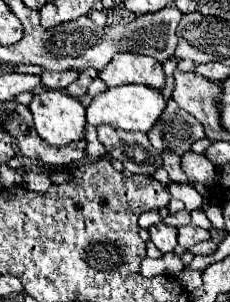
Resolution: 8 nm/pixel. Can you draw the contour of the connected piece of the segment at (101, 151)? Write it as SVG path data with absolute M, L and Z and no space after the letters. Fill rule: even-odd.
M90 126L90 142L86 144L86 156L92 156L92 158L100 158L106 154L106 148L102 146L102 142L98 140L98 134L96 134L96 128Z

